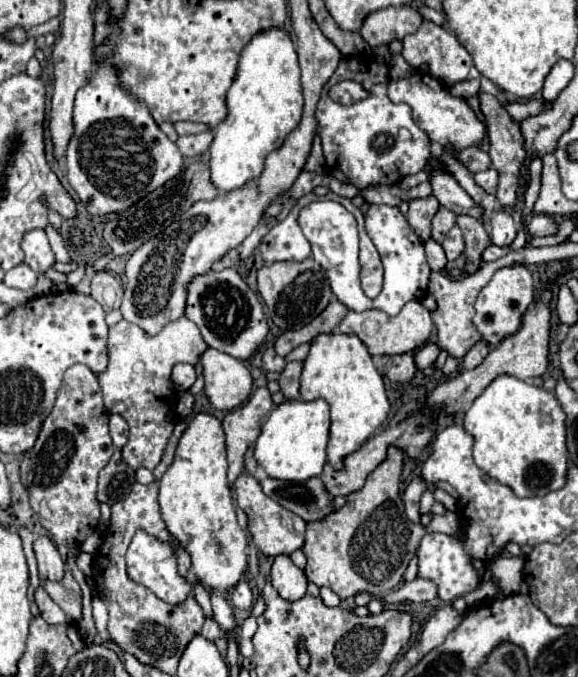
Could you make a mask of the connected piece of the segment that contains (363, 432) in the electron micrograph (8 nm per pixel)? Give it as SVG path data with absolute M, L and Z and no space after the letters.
M344 333L318 335L312 341L310 355L304 361L300 377L300 393L304 401L324 399L330 405L332 427L328 441L328 463L334 469L344 467L344 457L368 441L368 437L386 421L390 409L384 379L372 363L368 349L358 337Z

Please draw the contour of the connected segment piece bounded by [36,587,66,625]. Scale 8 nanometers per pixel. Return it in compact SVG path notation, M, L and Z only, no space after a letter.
M38 587L36 589L36 603L38 603L38 609L40 609L40 615L52 623L52 625L58 625L58 623L66 623L66 613L50 599L50 595Z

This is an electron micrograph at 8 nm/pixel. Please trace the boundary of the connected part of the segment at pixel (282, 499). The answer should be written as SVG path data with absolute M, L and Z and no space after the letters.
M318 477L302 483L264 479L262 489L268 497L300 515L306 523L322 521L324 517L328 517L328 513L336 511L334 497L324 489L324 483Z

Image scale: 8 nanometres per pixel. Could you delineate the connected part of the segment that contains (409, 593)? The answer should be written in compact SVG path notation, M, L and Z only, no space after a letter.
M414 579L412 583L406 583L404 587L396 589L396 601L414 601L414 603L422 603L422 601L432 601L436 599L436 585L428 579Z

